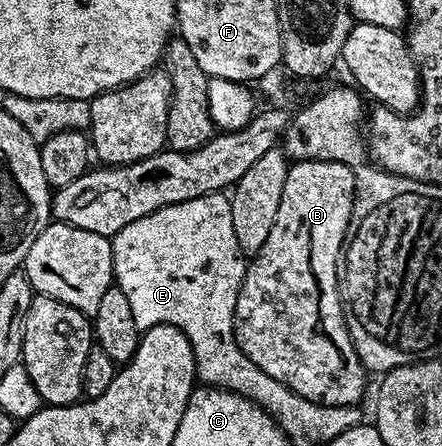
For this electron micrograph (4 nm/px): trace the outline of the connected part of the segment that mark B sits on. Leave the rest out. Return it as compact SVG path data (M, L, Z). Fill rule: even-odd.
M317 158L293 161L288 168L285 187L282 191L281 204L278 207L274 226L270 229L270 236L267 237L261 250L253 255L247 263L244 271L244 279L242 280L242 288L238 292L238 304L234 308L234 324L232 325L232 331L236 337L238 348L242 352L246 352L248 359L254 364L258 364L258 368L262 368L262 372L266 372L266 376L278 380L278 384L286 384L286 388L298 392L298 396L302 396L314 404L355 406L361 401L359 398L363 396L364 385L367 384L369 378L362 364L362 360L354 348L354 340L350 336L348 325L344 319L344 306L340 303L340 280L338 271L342 261L342 251L350 233L348 225L350 224L352 205L355 199L356 172L352 167L342 164L341 162L327 162L326 160L318 160Z

